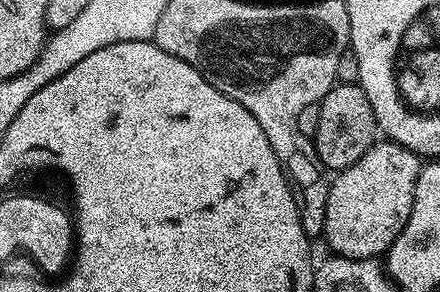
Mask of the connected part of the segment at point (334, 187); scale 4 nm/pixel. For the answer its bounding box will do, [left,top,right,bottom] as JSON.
[323,142,421,259]

